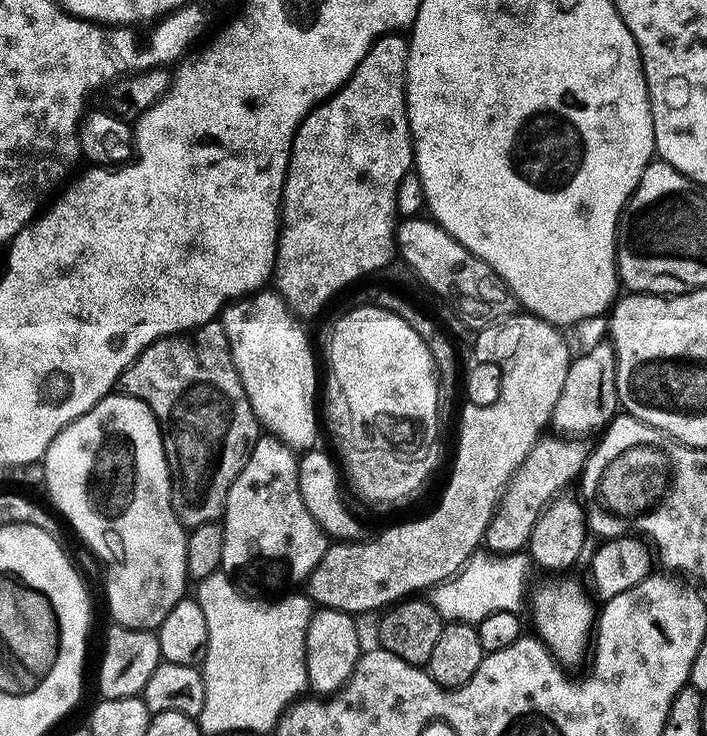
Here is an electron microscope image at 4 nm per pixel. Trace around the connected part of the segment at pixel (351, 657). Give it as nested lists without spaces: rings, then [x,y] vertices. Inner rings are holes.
[[[320,608],[313,615],[306,634],[306,670],[308,688],[317,697],[331,698],[347,688],[362,655],[357,617],[333,608]]]

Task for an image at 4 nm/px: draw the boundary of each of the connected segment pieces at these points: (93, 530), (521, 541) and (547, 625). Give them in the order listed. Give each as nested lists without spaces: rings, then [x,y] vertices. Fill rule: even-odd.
[[[123,394],[107,396],[101,404],[94,406],[94,410],[90,410],[70,426],[66,426],[66,430],[62,430],[62,434],[58,434],[58,438],[54,438],[50,450],[43,458],[43,468],[44,476],[48,479],[48,492],[52,495],[53,502],[60,507],[59,515],[67,521],[70,528],[70,523],[72,523],[73,530],[92,547],[93,554],[104,563],[104,568],[108,571],[108,608],[112,611],[113,618],[116,619],[115,623],[122,628],[159,630],[162,622],[166,622],[170,610],[174,610],[174,606],[178,606],[178,602],[182,602],[186,598],[187,592],[184,591],[188,586],[190,587],[187,572],[189,533],[176,517],[176,507],[172,501],[174,491],[172,467],[168,465],[168,455],[164,449],[164,435],[160,432],[160,424],[156,421],[156,415],[150,410],[150,406],[146,406],[146,402],[138,402],[138,398],[130,398]]]
[[[541,438],[530,450],[526,462],[514,474],[500,500],[496,516],[490,522],[486,537],[486,548],[497,556],[515,556],[523,553],[534,534],[534,526],[538,518],[542,518],[544,509],[559,496],[565,495],[572,483],[579,481],[584,475],[584,467],[588,465],[589,445],[576,438]]]
[[[556,578],[553,584],[540,588],[531,597],[532,624],[536,627],[535,635],[543,642],[553,656],[565,665],[571,666],[575,660],[585,659],[590,648],[590,637],[598,619],[598,608],[588,601],[584,588],[576,580]]]

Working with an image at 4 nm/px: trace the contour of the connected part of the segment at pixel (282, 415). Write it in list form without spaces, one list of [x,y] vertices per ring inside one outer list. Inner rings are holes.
[[[265,290],[251,298],[245,298],[237,303],[229,304],[222,313],[222,323],[228,335],[230,346],[232,347],[234,366],[238,370],[242,386],[250,398],[250,406],[254,410],[256,417],[260,420],[261,425],[263,425],[271,435],[275,436],[276,439],[288,445],[293,452],[303,454],[313,451],[313,449],[317,447],[316,439],[320,436],[320,420],[316,417],[316,356],[312,353],[312,344],[308,341],[308,336],[304,333],[303,326],[300,325],[303,323],[298,319],[296,313],[289,309],[288,303],[286,303],[275,291]]]

